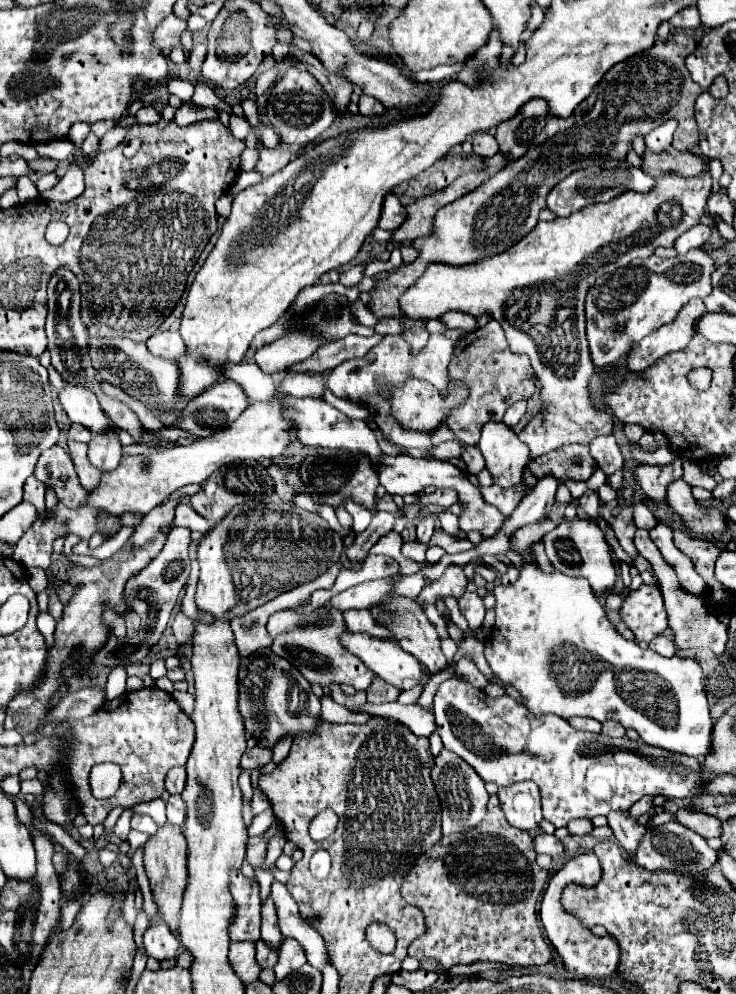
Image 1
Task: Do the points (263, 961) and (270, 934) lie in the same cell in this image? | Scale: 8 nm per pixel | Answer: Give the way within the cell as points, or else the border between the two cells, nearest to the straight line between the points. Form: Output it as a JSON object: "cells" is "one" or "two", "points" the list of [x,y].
{"cells":"two","points":[[260,939],[262,940],[262,943],[266,944],[266,947],[269,947],[272,951],[278,951]]}

